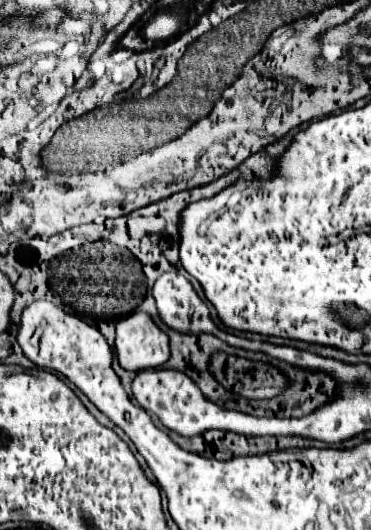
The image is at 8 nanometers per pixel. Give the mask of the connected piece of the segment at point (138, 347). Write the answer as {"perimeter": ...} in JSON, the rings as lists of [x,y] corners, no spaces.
{"perimeter":[[[134,312],[116,324],[118,360],[128,370],[160,366],[168,360],[168,336],[152,322],[146,312]]]}

